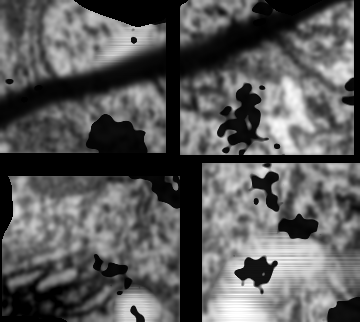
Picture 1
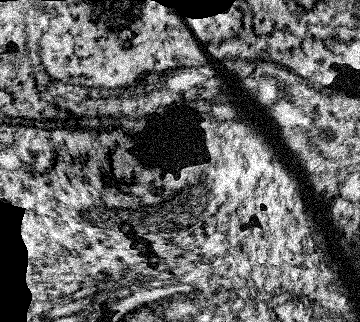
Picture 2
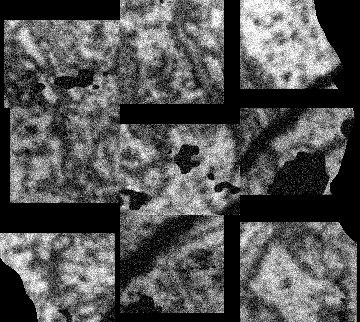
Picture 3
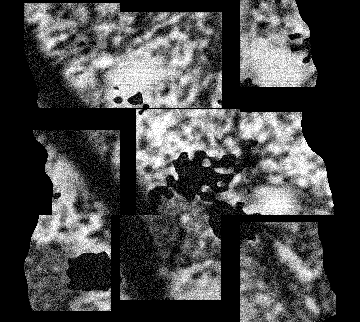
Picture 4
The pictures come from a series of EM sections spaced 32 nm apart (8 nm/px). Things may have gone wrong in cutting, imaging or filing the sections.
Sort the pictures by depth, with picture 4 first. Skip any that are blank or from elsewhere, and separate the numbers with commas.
4, 2, 3, 1

